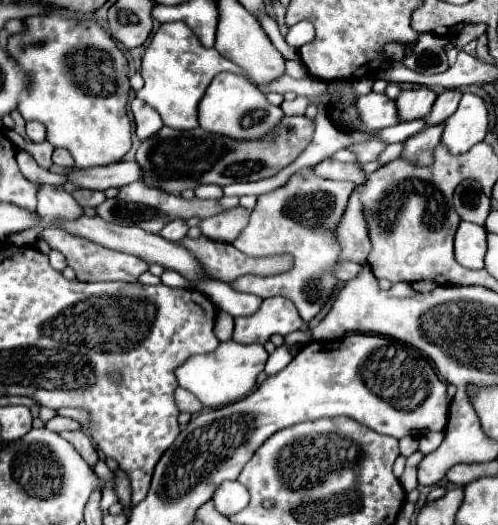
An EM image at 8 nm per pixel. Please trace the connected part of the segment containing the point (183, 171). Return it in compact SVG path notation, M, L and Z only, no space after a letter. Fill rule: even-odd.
M301 116L283 118L279 130L275 130L275 138L267 142L239 142L231 138L223 138L205 132L201 128L195 130L173 130L163 126L157 134L141 142L137 150L137 164L143 170L143 182L151 184L151 188L165 190L169 194L181 194L183 190L195 190L197 184L217 184L227 186L233 182L255 182L277 174L281 168L291 164L299 152L311 142L315 130L315 122Z

